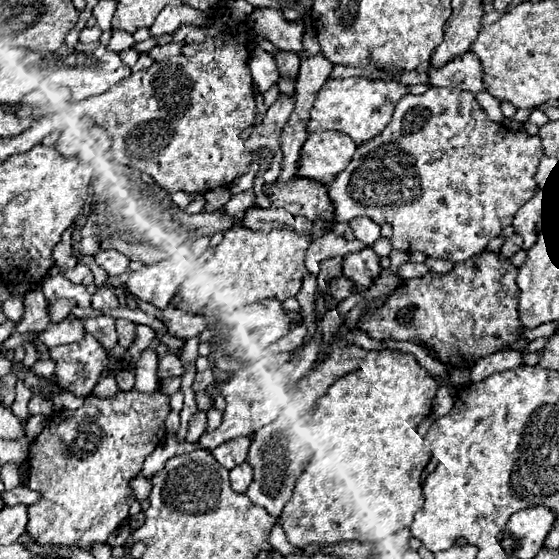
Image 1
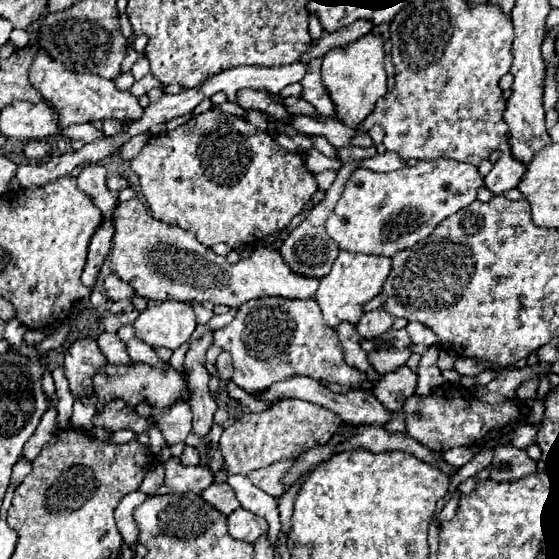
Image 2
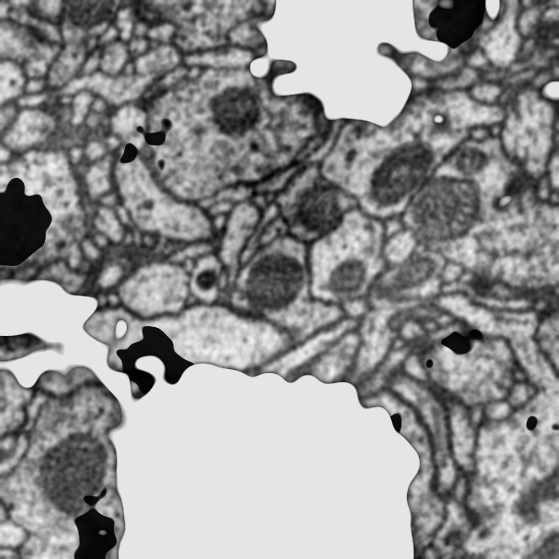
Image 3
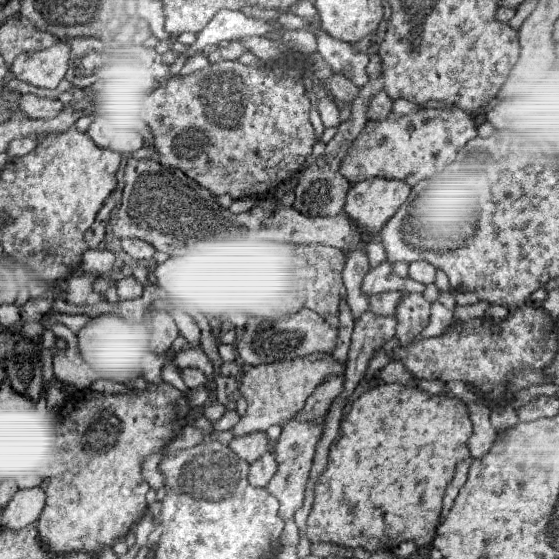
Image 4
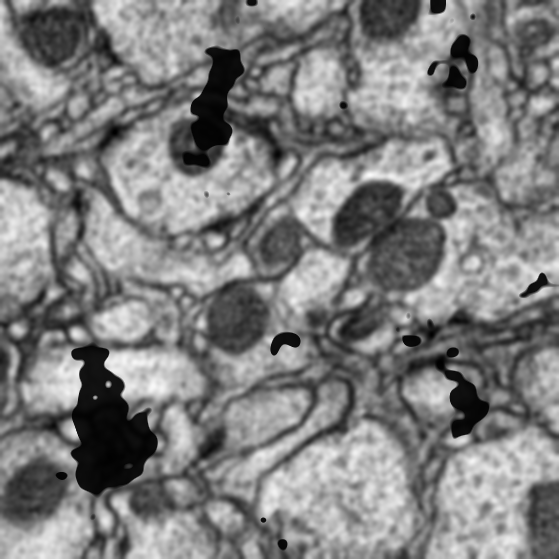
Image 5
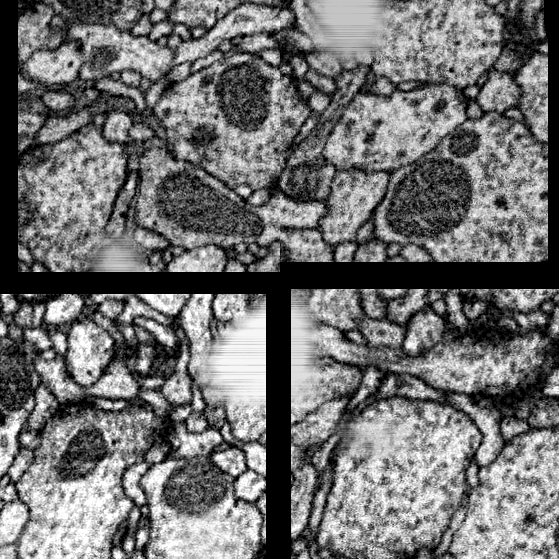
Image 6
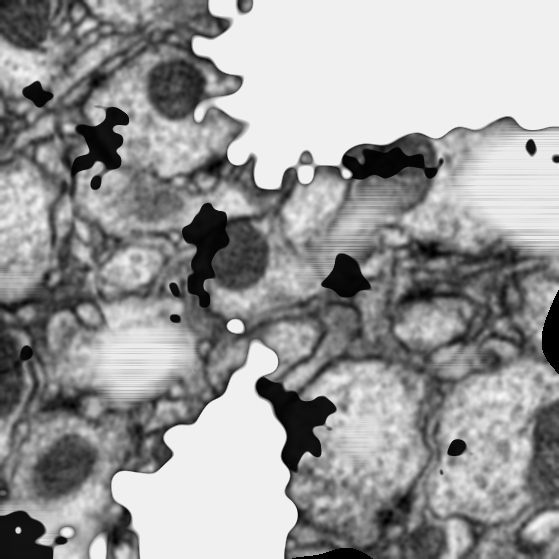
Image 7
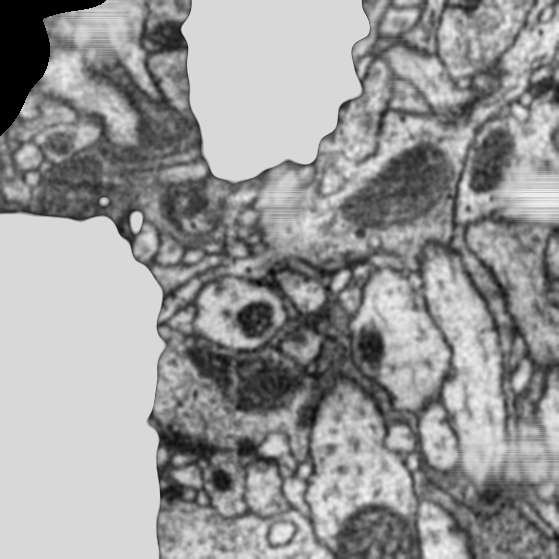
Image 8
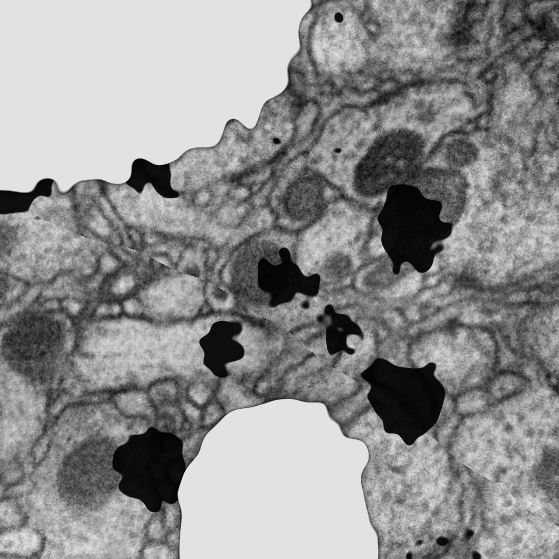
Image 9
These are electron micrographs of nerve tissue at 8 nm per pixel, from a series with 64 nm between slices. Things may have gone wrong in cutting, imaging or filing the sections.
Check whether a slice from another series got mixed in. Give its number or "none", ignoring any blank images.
8

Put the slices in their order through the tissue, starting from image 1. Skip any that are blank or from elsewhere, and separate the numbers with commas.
1, 4, 6, 2, 7, 5, 9, 3

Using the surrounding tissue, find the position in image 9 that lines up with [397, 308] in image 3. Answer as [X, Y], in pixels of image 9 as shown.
[382, 300]

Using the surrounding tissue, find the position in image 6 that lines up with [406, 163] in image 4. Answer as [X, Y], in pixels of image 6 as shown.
[394, 145]

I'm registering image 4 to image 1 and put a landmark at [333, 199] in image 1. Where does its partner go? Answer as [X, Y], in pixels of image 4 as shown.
[389, 236]

